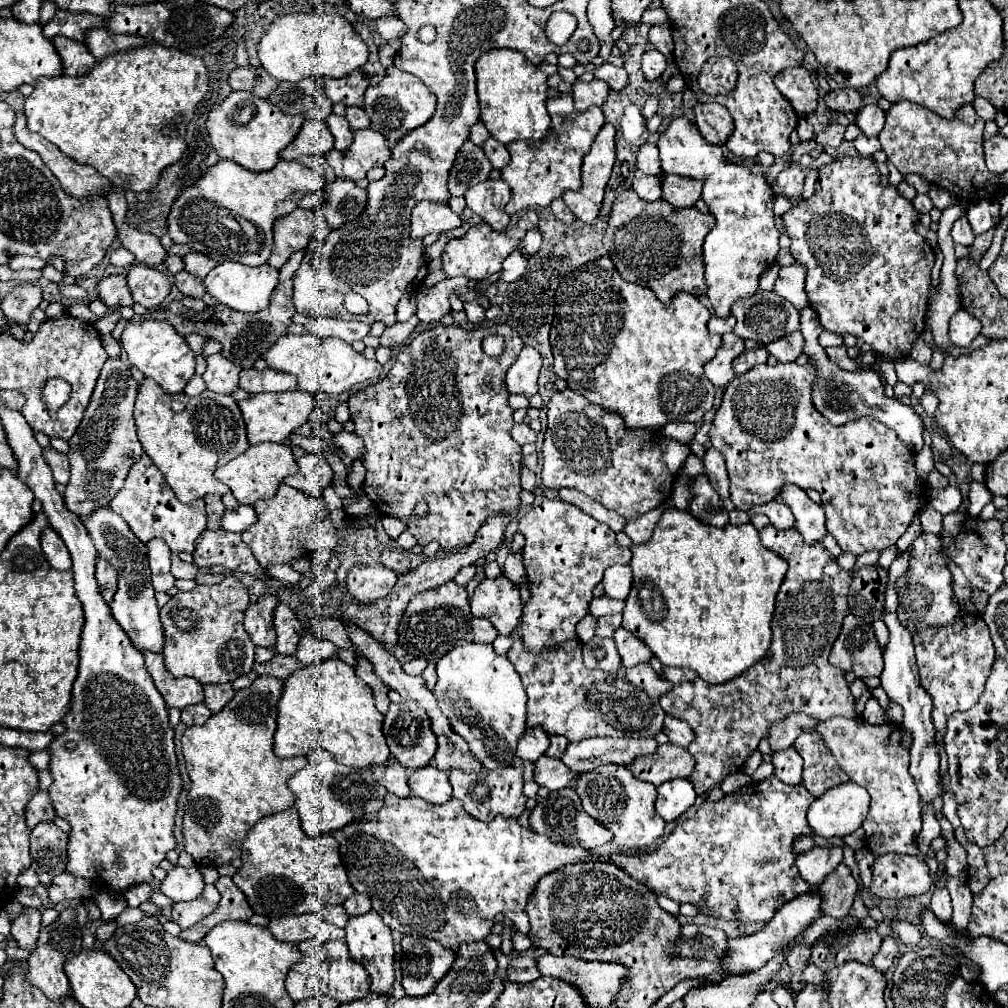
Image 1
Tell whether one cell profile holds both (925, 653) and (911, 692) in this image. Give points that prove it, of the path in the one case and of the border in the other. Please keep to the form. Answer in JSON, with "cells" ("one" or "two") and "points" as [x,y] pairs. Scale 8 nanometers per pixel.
{"cells":"two","points":[[913,635],[920,684],[928,692],[933,702],[932,715],[936,743],[939,748]]}

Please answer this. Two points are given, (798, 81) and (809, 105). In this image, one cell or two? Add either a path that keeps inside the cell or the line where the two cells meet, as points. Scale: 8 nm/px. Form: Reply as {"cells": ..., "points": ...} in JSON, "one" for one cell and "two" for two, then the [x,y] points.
{"cells":"one","points":[[808,92]]}

